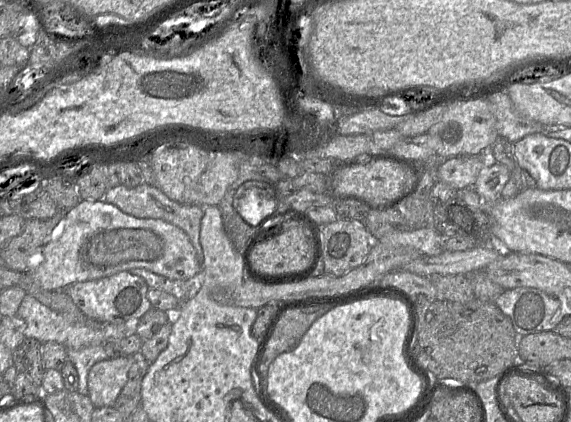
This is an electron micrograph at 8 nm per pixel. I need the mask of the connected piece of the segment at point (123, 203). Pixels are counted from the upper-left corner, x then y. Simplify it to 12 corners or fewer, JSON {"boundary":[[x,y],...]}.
{"boundary":[[156,185],[107,189],[102,200],[136,218],[181,228],[203,270],[201,206],[171,200]]}

